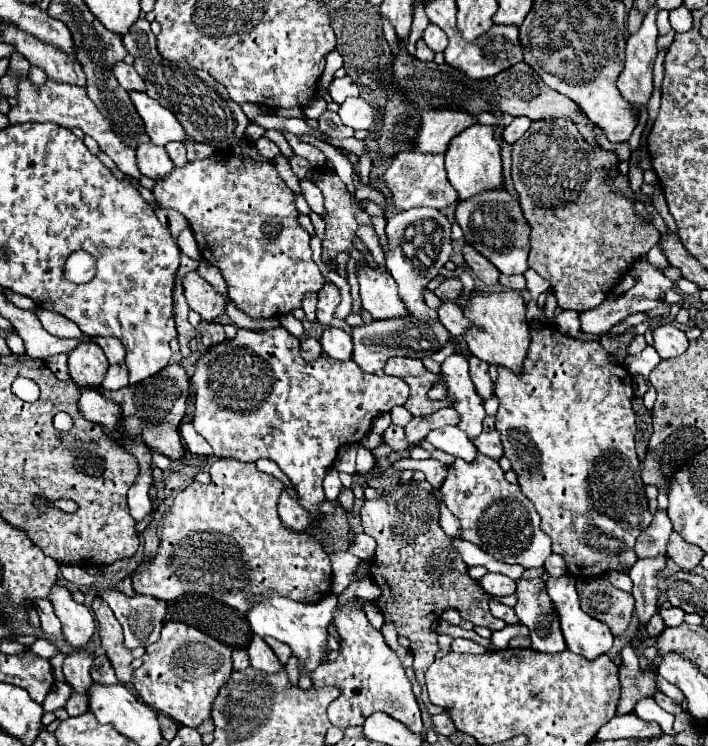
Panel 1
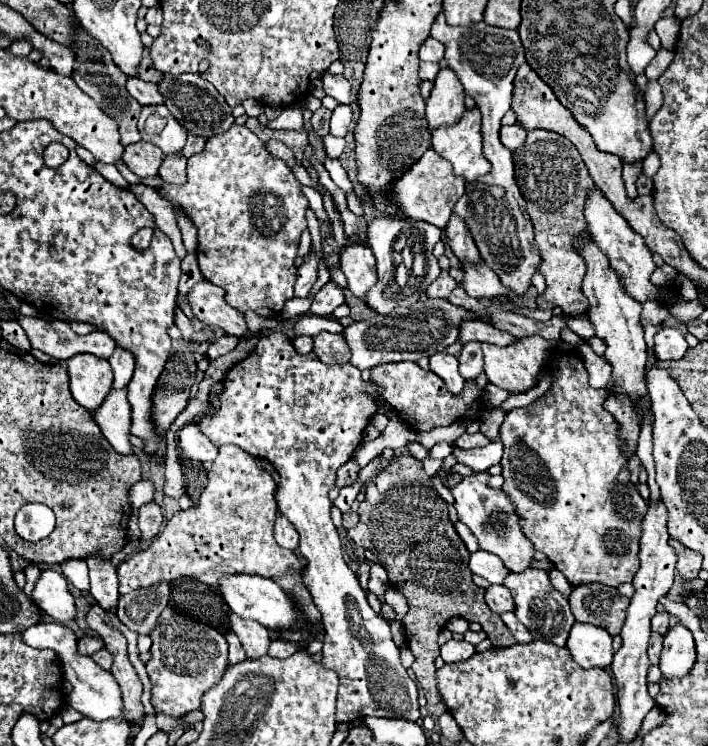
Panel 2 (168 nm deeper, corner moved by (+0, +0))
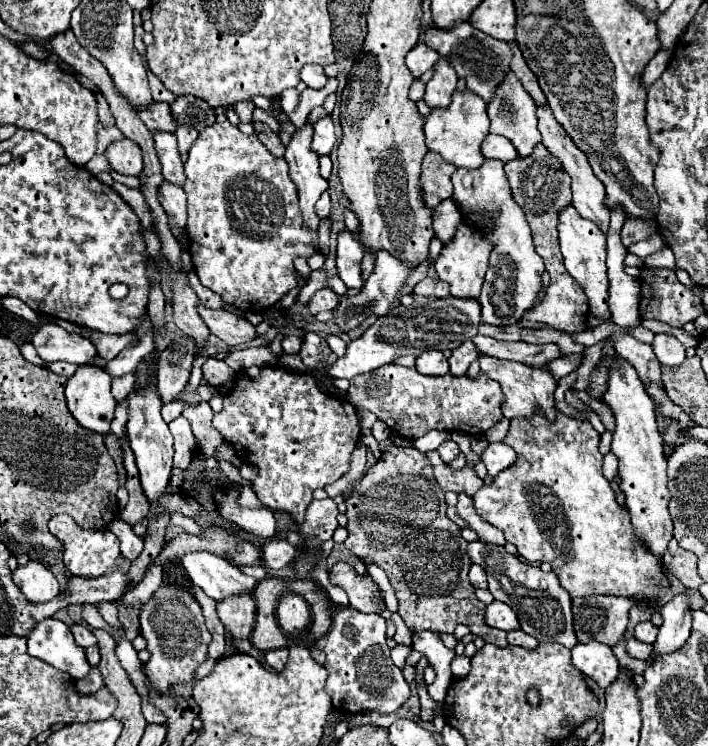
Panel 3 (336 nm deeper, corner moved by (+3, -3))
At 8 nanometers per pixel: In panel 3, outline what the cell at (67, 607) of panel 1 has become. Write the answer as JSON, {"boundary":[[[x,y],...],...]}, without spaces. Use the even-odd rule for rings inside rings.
{"boundary":[[[30,561],[12,573],[14,583],[30,603],[46,603],[60,595],[56,577],[38,561]]]}

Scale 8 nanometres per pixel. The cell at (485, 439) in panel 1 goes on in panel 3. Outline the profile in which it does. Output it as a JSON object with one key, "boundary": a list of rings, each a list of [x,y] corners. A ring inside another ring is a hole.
{"boundary":[[[444,441],[444,443],[438,447],[438,453],[440,453],[440,457],[442,457],[444,463],[450,463],[450,461],[454,461],[454,459],[460,455],[460,447],[458,447],[458,443],[454,443],[454,441]]]}

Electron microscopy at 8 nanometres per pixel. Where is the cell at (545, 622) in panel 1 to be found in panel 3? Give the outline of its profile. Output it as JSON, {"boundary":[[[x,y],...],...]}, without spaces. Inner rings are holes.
{"boundary":[[[480,541],[468,543],[468,555],[472,563],[478,563],[488,573],[488,591],[494,595],[494,599],[510,605],[516,611],[520,629],[524,633],[544,643],[560,643],[568,649],[578,643],[572,627],[572,611],[568,601],[570,595],[560,587],[552,571],[544,573],[540,567],[534,567],[508,555],[502,547],[492,547]]]}

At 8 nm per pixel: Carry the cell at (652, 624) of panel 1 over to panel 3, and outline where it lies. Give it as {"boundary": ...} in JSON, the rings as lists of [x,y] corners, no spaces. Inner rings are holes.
{"boundary":[[[632,637],[626,643],[626,651],[634,659],[648,659],[652,655],[652,645],[650,643],[642,643],[642,641],[638,641],[638,639]]]}

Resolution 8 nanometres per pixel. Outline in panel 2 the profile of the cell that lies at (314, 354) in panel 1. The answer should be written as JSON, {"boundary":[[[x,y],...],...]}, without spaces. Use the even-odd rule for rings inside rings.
{"boundary":[[[297,336],[293,340],[293,346],[299,354],[309,354],[313,350],[313,338],[311,336]]]}

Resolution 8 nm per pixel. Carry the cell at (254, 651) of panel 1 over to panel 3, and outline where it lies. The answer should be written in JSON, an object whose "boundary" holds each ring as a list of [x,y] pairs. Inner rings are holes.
{"boundary":[[[224,599],[218,603],[218,617],[232,639],[250,639],[256,625],[254,599]]]}

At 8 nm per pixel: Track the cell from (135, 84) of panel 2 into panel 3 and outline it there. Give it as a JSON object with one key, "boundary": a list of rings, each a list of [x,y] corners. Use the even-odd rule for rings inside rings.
{"boundary":[[[152,101],[152,105],[148,105],[144,111],[138,111],[138,115],[150,131],[154,131],[154,129],[176,131],[176,123],[172,123],[172,113],[170,113],[168,103]]]}

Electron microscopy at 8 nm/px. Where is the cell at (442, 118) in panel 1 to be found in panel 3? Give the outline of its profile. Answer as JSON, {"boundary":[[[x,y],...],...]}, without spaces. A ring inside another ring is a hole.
{"boundary":[[[440,59],[434,69],[434,77],[426,83],[424,101],[436,109],[448,107],[452,103],[452,93],[456,91],[456,71],[448,65],[446,59]]]}

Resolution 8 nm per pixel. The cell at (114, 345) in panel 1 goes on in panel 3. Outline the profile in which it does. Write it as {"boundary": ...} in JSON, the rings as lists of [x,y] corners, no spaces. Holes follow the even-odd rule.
{"boundary":[[[56,323],[42,325],[34,333],[32,343],[36,347],[36,353],[46,363],[68,361],[74,365],[88,365],[98,357],[98,351],[90,339],[84,339],[80,335],[72,335]]]}

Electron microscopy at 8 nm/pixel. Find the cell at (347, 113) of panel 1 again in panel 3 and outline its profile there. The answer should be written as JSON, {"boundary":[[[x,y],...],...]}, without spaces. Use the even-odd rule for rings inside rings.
{"boundary":[[[326,115],[324,119],[320,119],[320,121],[314,125],[312,149],[314,149],[318,155],[324,155],[324,153],[330,153],[330,151],[332,151],[334,143],[336,143],[334,123],[332,123],[332,117]]]}

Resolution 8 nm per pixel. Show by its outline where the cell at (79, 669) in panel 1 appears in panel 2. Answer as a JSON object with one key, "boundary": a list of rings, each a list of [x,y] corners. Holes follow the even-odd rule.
{"boundary":[[[83,636],[79,640],[79,652],[81,654],[87,654],[87,656],[93,656],[97,650],[103,648],[103,640],[99,636]]]}

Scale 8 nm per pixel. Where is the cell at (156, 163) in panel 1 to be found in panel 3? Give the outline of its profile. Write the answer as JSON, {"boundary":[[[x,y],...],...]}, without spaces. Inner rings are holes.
{"boundary":[[[130,139],[114,141],[106,151],[114,171],[122,175],[140,175],[140,169],[144,167],[144,159],[142,159],[142,149],[136,141]]]}

